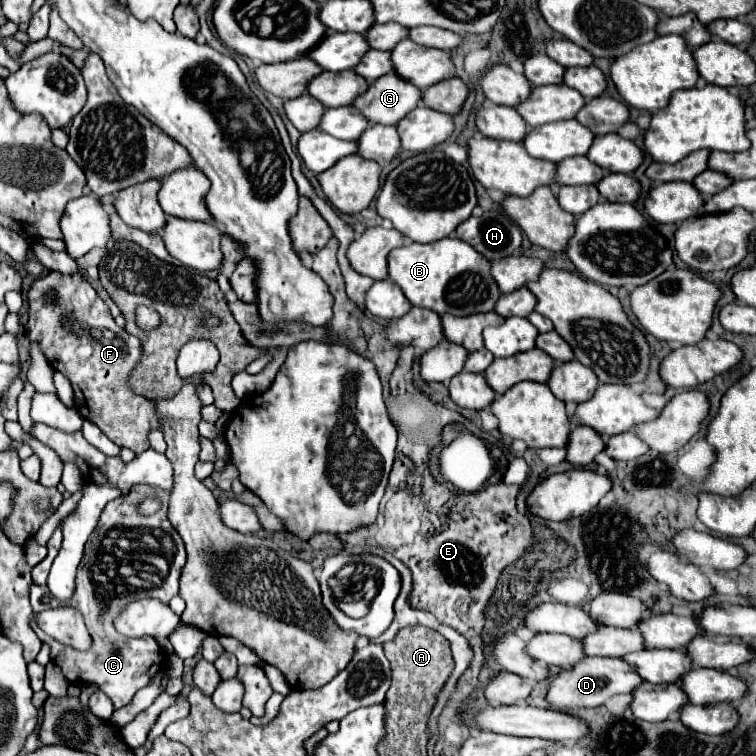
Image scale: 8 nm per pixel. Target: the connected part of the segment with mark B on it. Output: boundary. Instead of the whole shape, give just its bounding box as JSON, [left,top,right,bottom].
[388,236,502,316]

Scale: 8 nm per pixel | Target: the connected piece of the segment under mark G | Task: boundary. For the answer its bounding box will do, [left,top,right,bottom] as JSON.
[354,72,422,124]

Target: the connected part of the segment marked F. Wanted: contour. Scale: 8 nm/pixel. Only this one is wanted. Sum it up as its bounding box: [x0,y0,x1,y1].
[28,272,160,454]

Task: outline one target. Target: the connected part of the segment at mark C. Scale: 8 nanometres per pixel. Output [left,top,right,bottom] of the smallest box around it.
[34,486,186,708]

